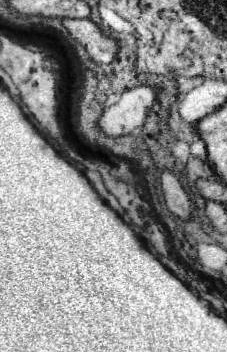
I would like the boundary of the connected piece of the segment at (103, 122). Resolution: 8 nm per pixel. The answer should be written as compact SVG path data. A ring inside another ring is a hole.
M136 86L132 90L126 90L118 102L104 108L98 122L100 128L108 136L126 136L142 130L158 94L158 86Z

